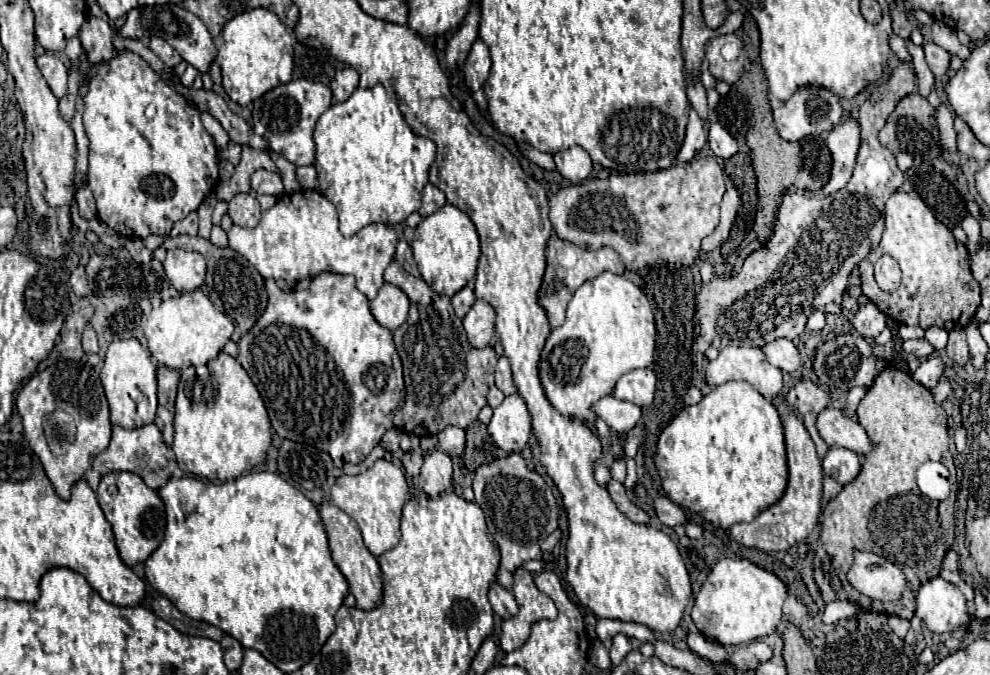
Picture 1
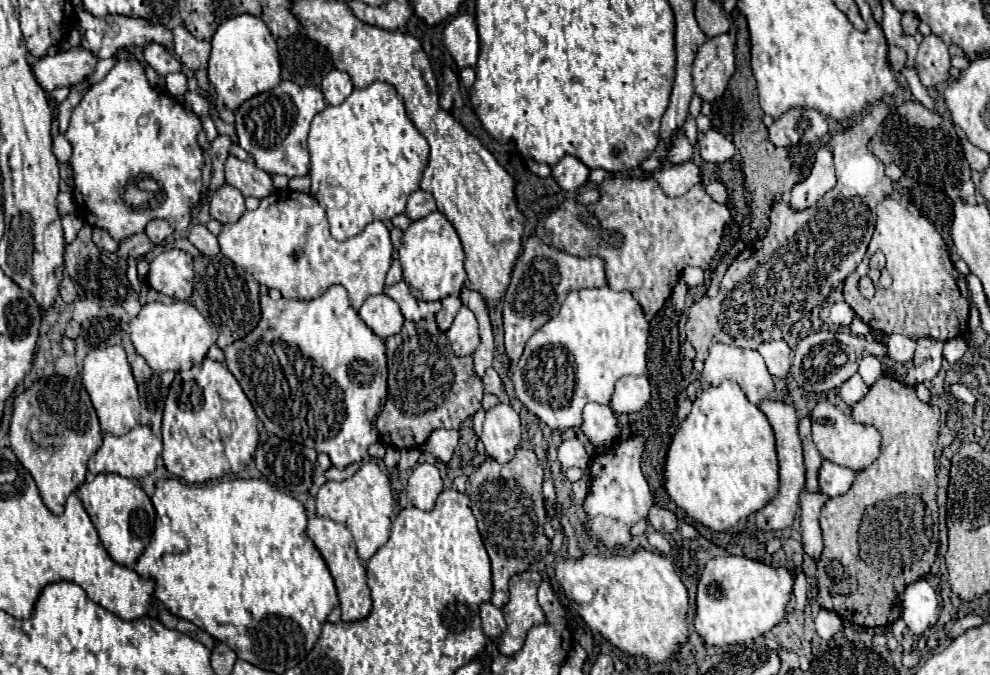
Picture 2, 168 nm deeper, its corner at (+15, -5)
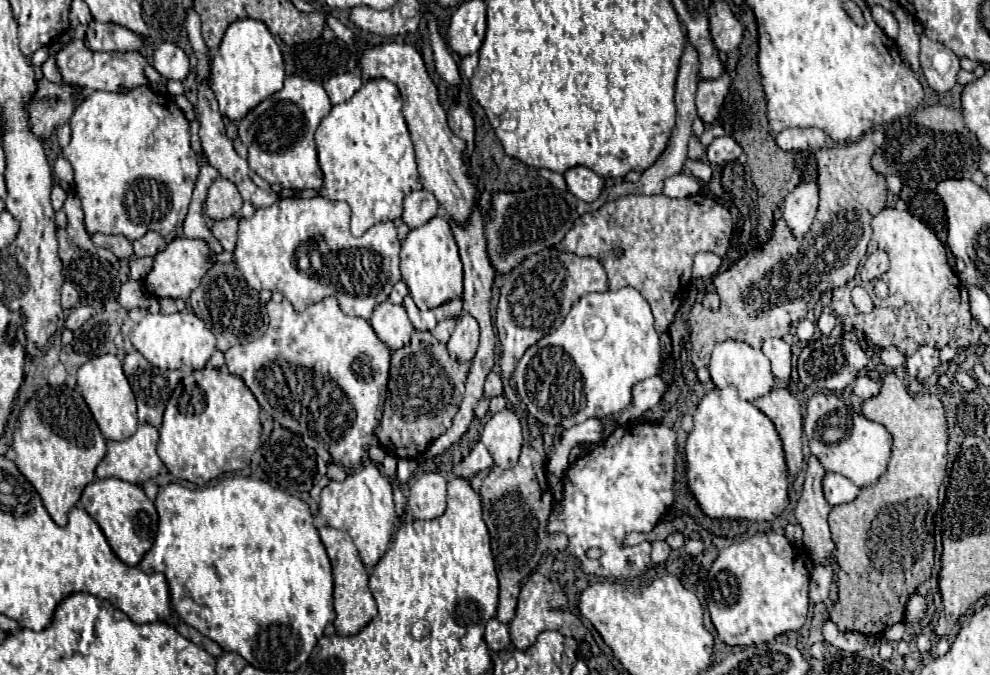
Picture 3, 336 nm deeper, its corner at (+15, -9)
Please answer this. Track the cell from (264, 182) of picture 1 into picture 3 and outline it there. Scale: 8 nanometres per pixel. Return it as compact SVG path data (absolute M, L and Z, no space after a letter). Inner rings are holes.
M198 79L198 103L196 103L196 109L198 109L198 115L200 115L200 139L202 139L202 149L204 149L204 155L208 159L208 163L212 167L218 169L218 173L224 177L224 179L230 179L244 201L252 203L256 209L260 207L270 207L278 201L278 195L270 189L270 185L258 177L256 173L252 173L252 169L248 167L246 159L238 157L238 153L234 151L234 145L232 145L232 139L228 139L226 135L226 127L222 123L222 115L218 111L218 103L216 103L216 97L210 89L210 79Z

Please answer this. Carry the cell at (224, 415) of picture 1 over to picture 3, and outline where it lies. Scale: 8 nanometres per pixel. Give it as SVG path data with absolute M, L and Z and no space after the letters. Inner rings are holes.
M204 367L202 371L194 371L194 379L204 393L204 405L190 405L190 393L184 383L174 389L160 427L158 455L176 479L202 487L224 473L248 467L252 453L260 447L262 423L256 397L226 367Z

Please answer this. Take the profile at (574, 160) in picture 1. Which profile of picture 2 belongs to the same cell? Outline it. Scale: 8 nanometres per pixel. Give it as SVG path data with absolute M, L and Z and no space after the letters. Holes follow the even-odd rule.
M564 155L554 167L552 167L552 177L556 179L556 183L564 189L564 191L574 191L578 187L584 185L584 181L588 179L590 169L576 157L572 155Z

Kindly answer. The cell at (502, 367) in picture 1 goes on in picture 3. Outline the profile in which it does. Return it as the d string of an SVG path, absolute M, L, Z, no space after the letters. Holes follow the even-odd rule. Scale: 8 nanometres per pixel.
M496 371L488 373L488 377L486 377L484 395L486 395L486 397L496 397L496 395L502 395L502 381L500 381L500 375L498 375Z

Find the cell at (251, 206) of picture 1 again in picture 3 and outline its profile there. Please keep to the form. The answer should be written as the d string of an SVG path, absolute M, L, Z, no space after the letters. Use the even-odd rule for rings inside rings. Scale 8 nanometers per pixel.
M218 177L210 187L206 195L206 215L210 219L226 219L240 211L242 197L236 189L236 185L224 177Z

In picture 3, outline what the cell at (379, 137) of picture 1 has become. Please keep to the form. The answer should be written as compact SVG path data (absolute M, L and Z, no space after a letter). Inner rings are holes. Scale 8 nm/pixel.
M370 79L352 95L352 99L334 105L316 131L316 147L320 169L324 173L324 187L320 189L320 195L332 201L346 201L350 205L350 233L354 237L360 237L382 219L398 219L402 215L404 195L422 187L416 169L414 145L402 115L402 97L398 87L388 79ZM382 201L390 209L384 211L384 215L382 209L374 215L374 211L378 211L374 205Z

